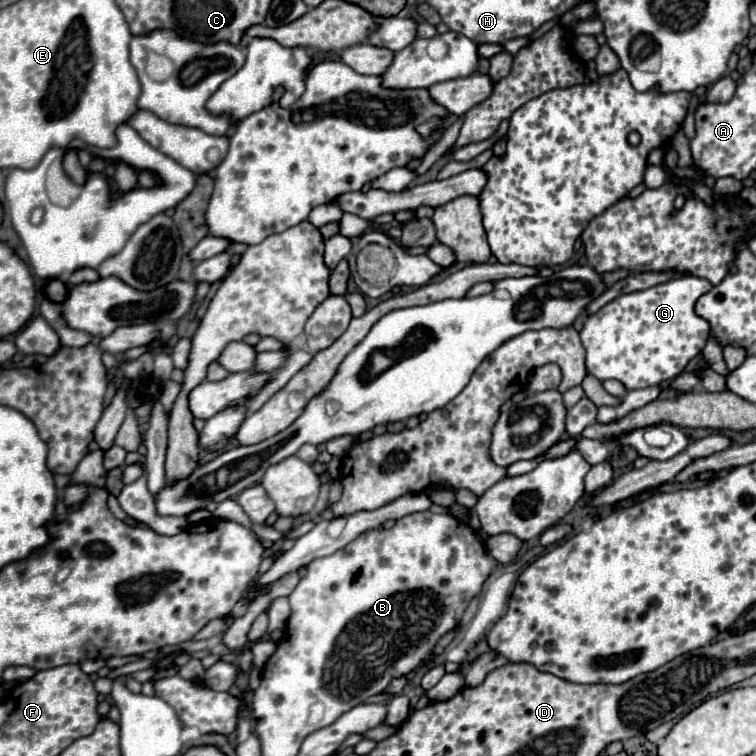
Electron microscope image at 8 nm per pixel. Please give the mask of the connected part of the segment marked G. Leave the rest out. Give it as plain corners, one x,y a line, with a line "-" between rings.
694,275
670,279
668,283
620,295
594,315
588,315
580,337
586,347
588,373
600,381
616,379
628,391
660,385
684,371
702,353
710,325
696,313
696,301
712,289
710,281

